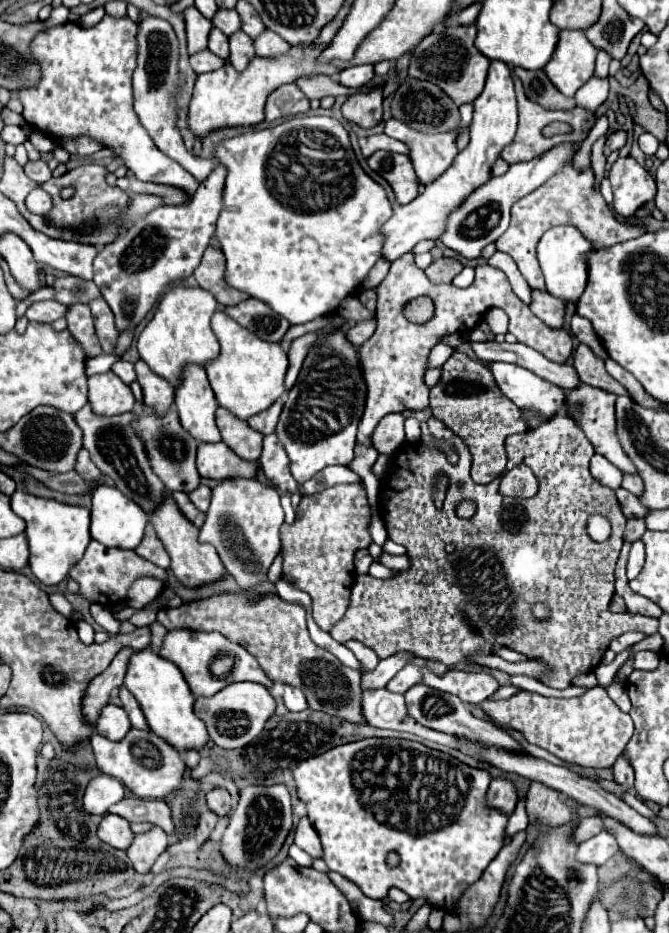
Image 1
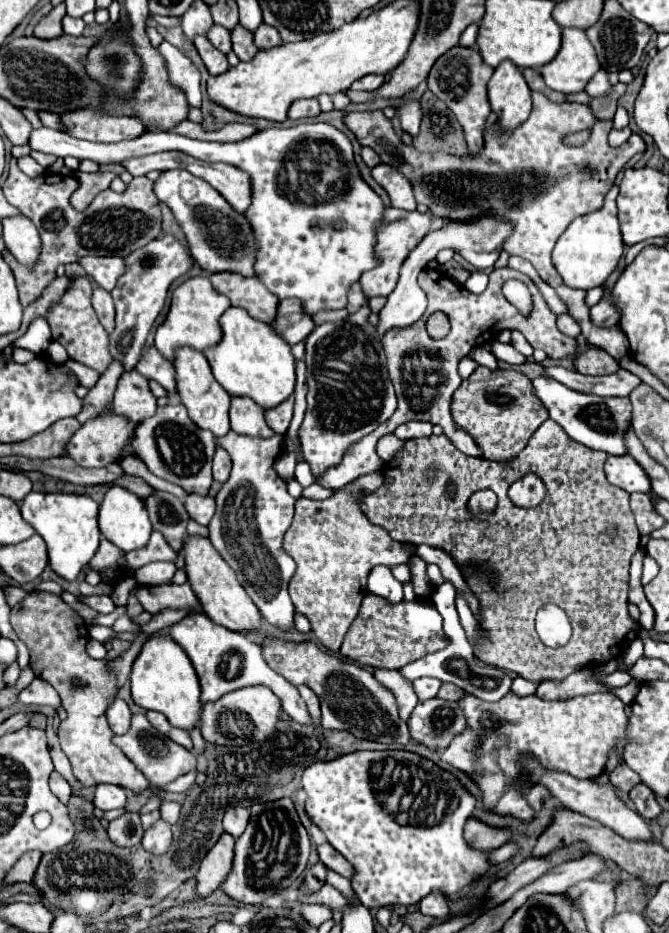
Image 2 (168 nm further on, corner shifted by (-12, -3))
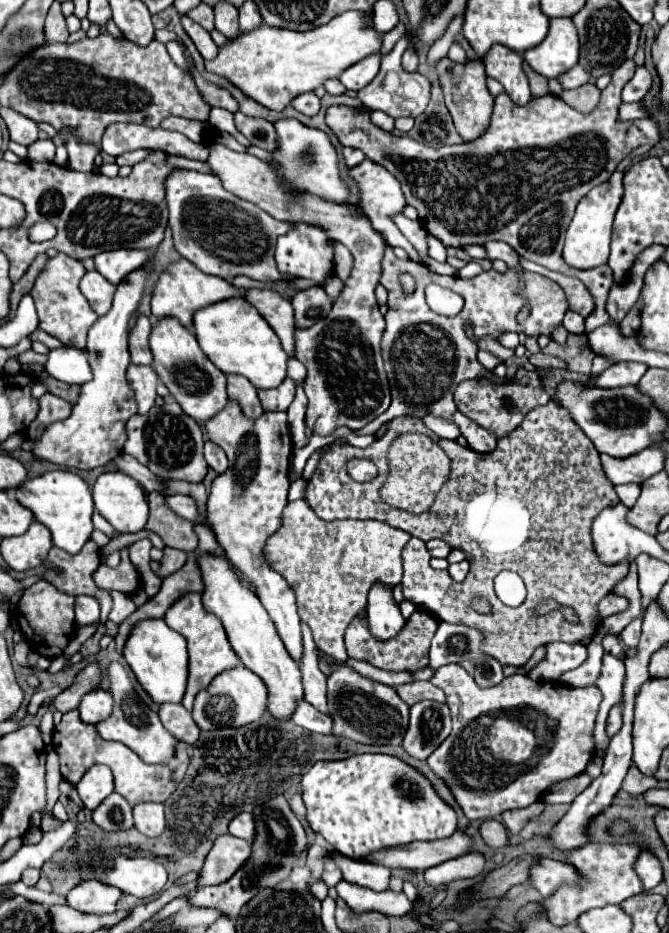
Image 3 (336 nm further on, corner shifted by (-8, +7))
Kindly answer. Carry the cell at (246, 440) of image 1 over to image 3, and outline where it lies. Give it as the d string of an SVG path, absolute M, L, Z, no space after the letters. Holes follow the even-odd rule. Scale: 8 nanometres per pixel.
M227 376L229 400L235 400L247 418L259 418L263 414L257 390L243 376Z

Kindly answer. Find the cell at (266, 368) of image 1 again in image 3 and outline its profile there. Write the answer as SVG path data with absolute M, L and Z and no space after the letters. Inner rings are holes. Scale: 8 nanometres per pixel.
M227 298L193 316L195 336L205 356L225 374L245 376L257 390L277 388L287 374L287 352L277 334L243 298Z

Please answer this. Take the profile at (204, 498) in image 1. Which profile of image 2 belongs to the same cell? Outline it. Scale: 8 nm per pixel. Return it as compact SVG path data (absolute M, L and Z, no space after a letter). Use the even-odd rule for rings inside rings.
M189 494L185 498L185 510L189 512L189 518L191 520L195 520L197 524L207 526L209 520L213 518L213 514L215 514L215 498Z

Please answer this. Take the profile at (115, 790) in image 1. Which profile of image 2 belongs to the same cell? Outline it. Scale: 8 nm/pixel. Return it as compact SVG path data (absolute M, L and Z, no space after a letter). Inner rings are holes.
M99 784L95 788L95 796L93 796L93 806L99 810L115 810L115 808L123 808L127 802L125 790L121 786L115 784Z

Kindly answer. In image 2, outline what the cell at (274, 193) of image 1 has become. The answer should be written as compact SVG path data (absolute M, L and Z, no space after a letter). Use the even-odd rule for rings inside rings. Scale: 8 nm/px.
M329 124L267 128L241 142L201 142L173 132L147 132L141 138L117 144L87 142L43 126L31 132L29 146L61 158L77 156L99 164L179 150L199 160L227 162L245 170L253 182L253 204L245 216L259 244L257 278L279 300L301 300L309 314L345 308L351 282L377 266L373 246L375 226L383 218L383 202L361 180L349 138Z

